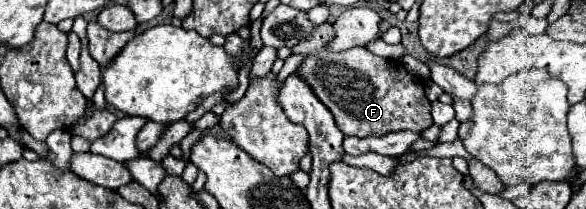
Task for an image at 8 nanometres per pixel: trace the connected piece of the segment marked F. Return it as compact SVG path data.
M331 23L317 25L309 37L293 47L293 53L307 55L299 67L299 75L313 87L317 99L333 113L337 127L345 135L369 137L403 129L421 133L433 125L431 103L425 97L425 87L403 67L403 63L377 57L369 49L343 53L321 51L321 43L325 43L329 35L333 35Z

